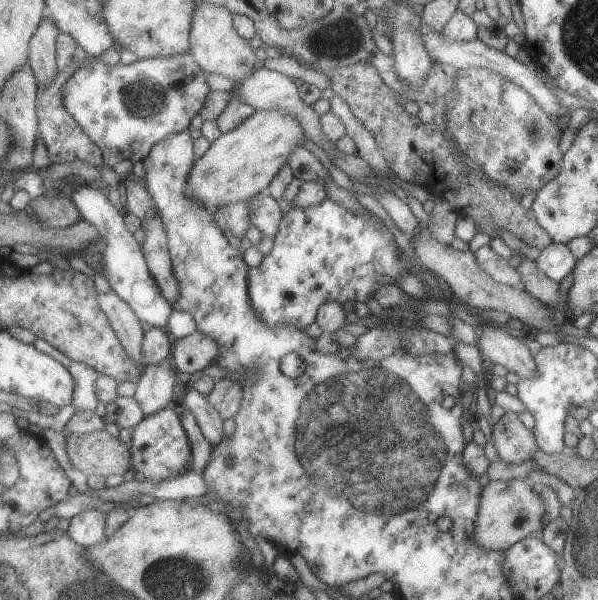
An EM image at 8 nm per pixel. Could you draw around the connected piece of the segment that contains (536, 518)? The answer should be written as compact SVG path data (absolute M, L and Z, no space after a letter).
M491 479L482 488L482 498L475 522L474 538L486 550L507 551L513 544L531 536L540 536L550 522L538 487L528 479Z

